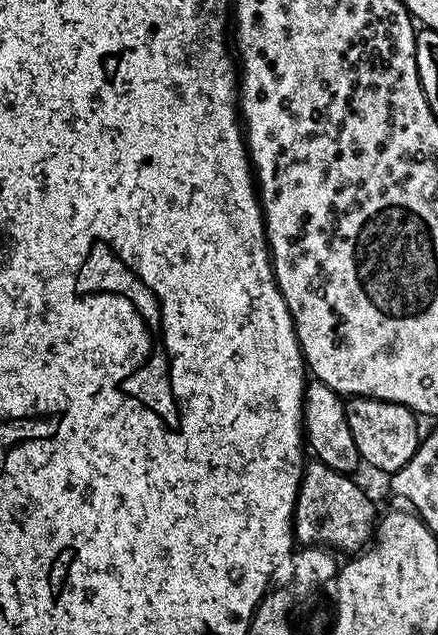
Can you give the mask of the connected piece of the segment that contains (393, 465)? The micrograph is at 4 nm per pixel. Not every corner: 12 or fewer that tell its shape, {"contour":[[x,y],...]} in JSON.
{"contour":[[351,397],[359,458],[386,475],[418,449],[419,418],[391,401]]}

